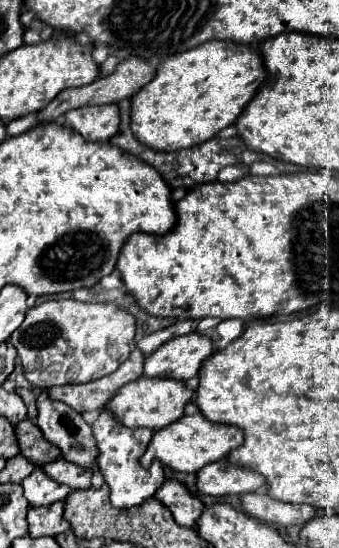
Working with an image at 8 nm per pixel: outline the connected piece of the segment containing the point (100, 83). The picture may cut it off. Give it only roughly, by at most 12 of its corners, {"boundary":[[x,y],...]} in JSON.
{"boundary":[[141,59],[117,65],[109,77],[61,91],[37,113],[59,121],[71,109],[131,97],[155,69]]}

